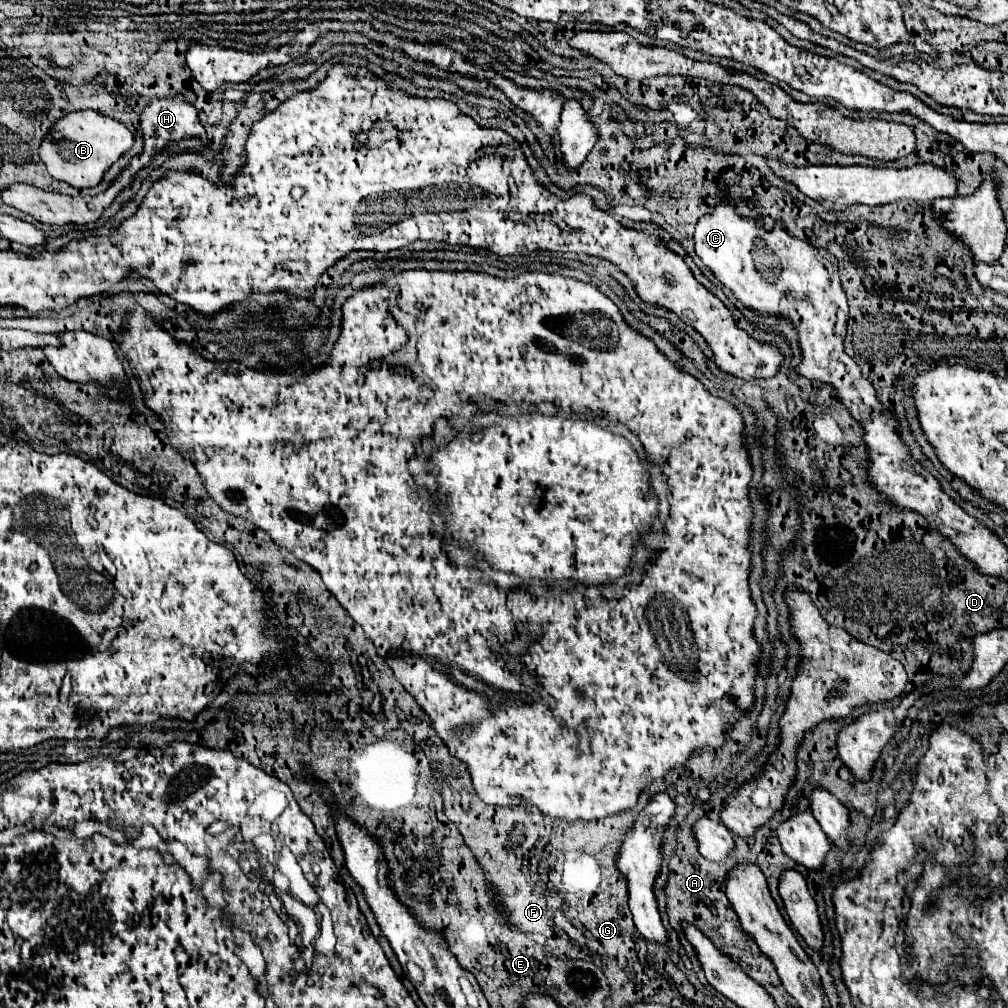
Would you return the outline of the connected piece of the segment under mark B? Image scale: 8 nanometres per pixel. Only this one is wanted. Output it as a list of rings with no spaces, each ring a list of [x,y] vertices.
[[[75,111],[65,115],[49,133],[49,139],[41,143],[41,161],[45,163],[51,177],[69,183],[77,189],[95,187],[109,167],[125,153],[131,151],[135,135],[121,121],[95,113],[95,111]]]

